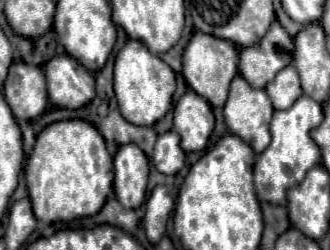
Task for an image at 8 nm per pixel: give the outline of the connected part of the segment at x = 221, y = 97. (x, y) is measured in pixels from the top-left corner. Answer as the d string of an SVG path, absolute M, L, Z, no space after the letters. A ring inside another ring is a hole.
M195 32L183 52L183 78L199 96L203 96L211 106L223 106L227 100L229 84L237 76L237 48L229 40Z

